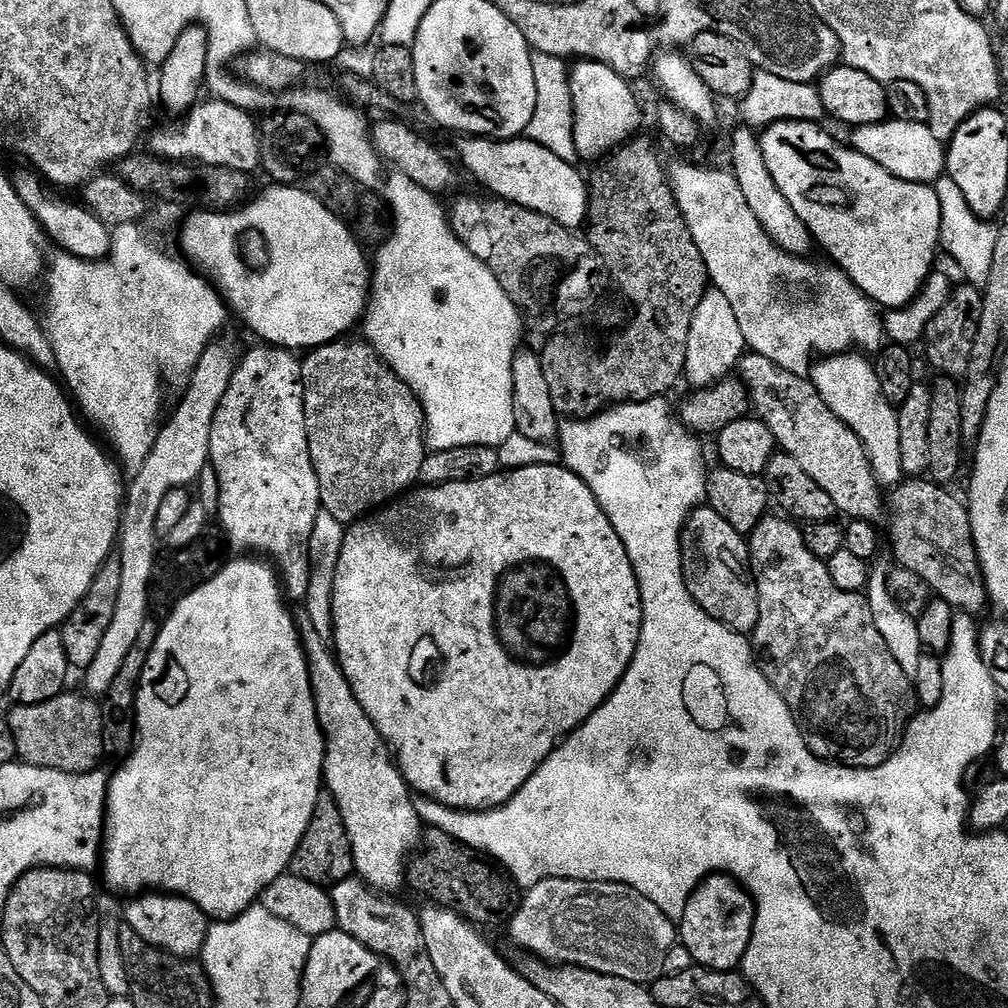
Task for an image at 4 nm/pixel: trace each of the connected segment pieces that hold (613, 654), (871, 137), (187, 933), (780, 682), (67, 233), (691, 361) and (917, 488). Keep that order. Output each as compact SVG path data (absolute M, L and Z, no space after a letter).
M563 463L556 464L528 464L525 468L516 468L513 472L501 470L490 478L481 480L455 480L449 484L437 484L435 486L420 486L407 494L394 499L387 506L373 511L367 518L361 518L356 523L347 525L344 541L338 545L338 570L334 574L334 598L332 599L332 639L334 653L340 661L340 669L350 682L354 690L354 698L366 710L370 722L382 734L384 741L392 749L392 755L407 782L409 789L413 793L419 794L425 800L432 800L441 808L457 808L459 812L465 814L484 814L489 808L502 808L506 802L514 798L530 782L539 768L543 768L545 760L557 751L558 745L565 738L573 735L576 729L583 726L592 715L600 710L602 705L608 703L609 696L615 693L616 688L624 679L626 670L631 666L632 659L640 646L640 631L644 621L644 603L642 594L638 590L638 578L634 574L634 566L630 562L630 554L626 554L626 546L622 546L622 538L610 526L610 518L598 506L594 494L590 494L590 486L578 478L569 468L565 468Z
M891 118L883 124L871 124L861 128L852 128L851 147L858 154L870 158L870 162L878 162L882 170L890 170L894 178L902 178L915 184L935 185L946 172L946 148L941 140L934 138L927 124L918 122L902 122Z
M140 894L129 900L132 901L125 908L122 908L122 920L123 923L130 926L130 930L134 930L134 934L138 934L138 938L142 938L150 946L161 948L162 951L168 952L172 956L199 957L200 952L204 949L204 935L208 933L210 920L209 917L205 916L202 909L194 906L194 902L184 900L175 894Z
M769 514L758 522L756 529L747 537L748 558L752 565L752 577L756 580L758 590L758 626L750 633L750 643L754 653L755 663L760 665L760 672L782 694L784 705L792 712L792 718L800 727L801 733L810 741L810 750L818 758L827 758L837 765L845 768L881 768L892 756L893 752L900 747L904 739L904 730L909 727L913 719L912 704L914 705L914 689L911 679L894 662L894 654L882 642L882 634L878 634L878 626L874 626L874 614L870 614L867 595L859 592L847 592L838 590L834 581L830 579L830 570L827 563L819 560L810 550L804 541L804 534L799 523L785 518L780 514Z
M35 171L20 172L11 177L11 184L16 188L18 198L31 210L44 230L49 241L57 244L60 252L69 252L83 260L102 260L112 251L112 232L104 224L79 203L71 204L68 200L55 200L46 187L45 181Z
M709 287L698 302L698 310L694 310L694 318L690 322L690 338L686 342L684 367L686 380L692 383L693 389L711 388L713 384L733 375L745 352L742 329L738 326L738 318L734 318L730 301L726 299L726 294L722 294L717 288Z
M908 478L895 485L891 489L892 497L888 500L888 540L892 543L895 563L899 567L918 574L918 578L926 582L929 593L945 600L957 613L976 618L984 607L989 607L990 601L984 590L984 575L978 562L965 501L961 497L959 500L951 496L948 491L947 487L928 478Z

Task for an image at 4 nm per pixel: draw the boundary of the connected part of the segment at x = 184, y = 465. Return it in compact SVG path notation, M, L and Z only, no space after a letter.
M216 340L203 352L199 364L187 383L187 390L176 412L163 423L156 435L154 446L142 464L142 469L131 477L126 488L124 506L120 514L120 535L118 537L118 559L122 566L122 584L118 589L118 602L114 605L114 618L110 621L102 646L94 654L94 662L83 673L84 684L93 697L103 697L110 690L110 682L118 678L126 654L130 654L138 633L150 618L148 587L152 584L152 572L156 569L156 527L158 509L162 498L172 489L191 485L209 465L210 432L213 430L214 414L230 386L232 376L238 367L238 355L228 344Z

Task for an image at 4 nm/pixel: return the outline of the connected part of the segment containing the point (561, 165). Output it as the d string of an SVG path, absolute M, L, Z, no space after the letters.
M468 136L460 144L460 160L464 168L484 188L489 188L493 197L517 204L523 208L534 210L538 214L556 220L563 228L579 229L588 218L588 185L585 177L580 177L576 164L567 164L558 158L558 154L550 154L546 146L538 146L533 140L517 138L514 140L490 140L482 136Z

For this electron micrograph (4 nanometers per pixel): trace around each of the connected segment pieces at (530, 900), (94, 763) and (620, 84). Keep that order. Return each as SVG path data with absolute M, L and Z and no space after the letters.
M554 878L553 880L537 880L531 885L532 888L524 896L524 901L519 901L518 907L513 911L510 919L507 921L508 932L512 935L512 940L516 944L521 944L535 959L541 962L547 962L553 966L571 966L574 968L589 968L598 974L606 974L614 978L626 978L626 982L634 982L635 984L643 984L651 986L652 983L664 975L664 963L666 962L666 954L678 942L678 928L674 923L673 917L667 912L658 910L658 906L654 902L650 902L648 896L643 896L638 888L626 886L623 882L614 880L563 880L562 878Z
M68 690L59 696L50 698L50 702L18 704L11 709L12 713L7 713L6 719L10 726L10 734L14 734L16 755L23 763L63 772L95 772L101 767L100 760L103 761L105 755L102 746L100 704L91 695L83 695L75 696L71 690Z
M593 60L573 63L568 73L568 82L572 95L574 146L581 161L603 161L620 145L629 143L639 133L636 131L640 128L640 104L628 85L631 83L610 70L610 66L602 66Z

